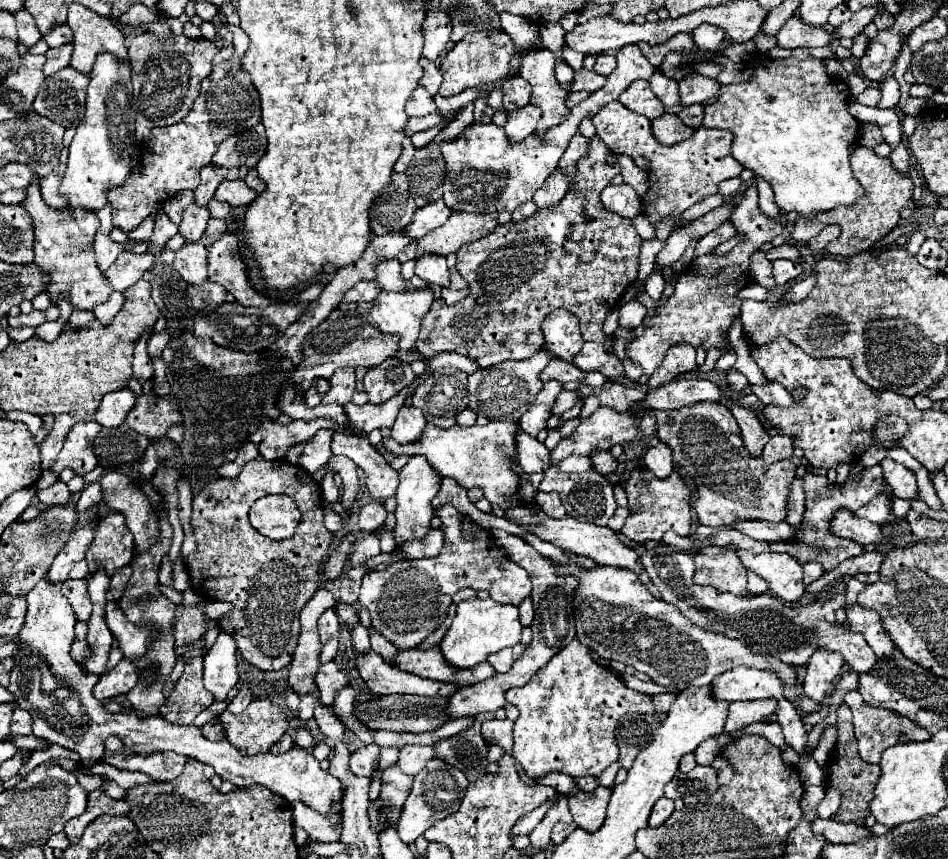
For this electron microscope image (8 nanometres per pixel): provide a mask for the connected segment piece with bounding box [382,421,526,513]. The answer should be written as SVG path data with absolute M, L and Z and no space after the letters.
M490 421L488 425L472 425L468 429L464 427L450 427L450 429L438 429L432 427L430 423L424 429L424 435L416 443L408 445L398 445L392 437L384 439L384 447L392 451L394 455L424 455L430 465L444 477L452 477L460 487L472 489L480 487L484 491L484 497L492 503L498 505L502 511L512 511L512 507L526 505L518 491L520 491L520 475L514 471L514 465L518 463L516 459L516 433L518 427L512 421Z

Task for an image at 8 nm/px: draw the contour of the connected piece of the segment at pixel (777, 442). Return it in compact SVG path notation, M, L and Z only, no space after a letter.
M778 433L778 435L770 437L770 443L766 443L766 447L762 451L765 460L764 469L768 469L772 463L776 463L780 459L790 459L792 449L794 449L794 437L792 435Z

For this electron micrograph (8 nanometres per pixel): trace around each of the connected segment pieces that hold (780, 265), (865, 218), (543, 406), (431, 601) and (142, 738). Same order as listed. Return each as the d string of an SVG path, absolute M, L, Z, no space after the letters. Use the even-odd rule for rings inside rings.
M776 259L772 263L772 271L774 271L774 279L778 285L784 285L792 279L796 279L798 275L802 275L802 265L800 263L794 263L794 261L788 261L788 259Z
M862 145L856 147L856 151L850 157L850 163L852 163L852 171L854 171L856 179L866 189L864 199L860 199L858 203L848 205L848 207L836 207L824 215L818 215L816 219L798 217L794 233L792 233L794 241L806 243L808 239L816 237L826 225L838 223L842 229L842 235L836 241L832 241L826 249L830 253L856 255L860 251L868 251L872 245L882 241L886 237L886 233L890 233L896 227L896 223L900 219L900 211L908 205L908 201L912 199L912 193L914 193L914 183L912 183L910 175L896 171L888 157L878 157L872 149L862 147Z
M556 379L544 383L544 387L542 387L542 391L538 393L536 401L530 405L530 409L528 409L528 411L520 417L520 421L518 421L520 427L522 427L528 435L536 437L538 431L546 429L546 421L548 421L548 417L552 415L552 407L554 407L554 401L556 401L556 397L558 397L560 391L562 391L562 385L560 385Z
M450 503L444 505L442 509L438 509L436 515L442 519L442 531L446 533L446 545L444 545L444 549L442 549L442 553L438 557L392 563L392 565L388 565L382 571L370 571L362 579L360 599L358 599L360 605L370 611L372 627L380 635L384 635L390 643L394 643L398 649L412 649L418 643L422 643L446 619L448 607L452 603L452 597L460 589L470 587L474 591L490 591L490 597L494 601L498 601L498 603L504 603L504 605L518 605L532 591L532 583L528 579L528 573L520 565L516 565L514 561L510 561L504 555L504 551L496 545L494 535L490 531L478 527L476 537L468 541L468 539L464 539L460 535L460 521L462 521L464 515L458 513Z
M44 577L34 589L26 595L28 613L22 631L16 637L18 649L14 651L14 667L10 673L8 691L14 695L18 707L30 711L32 715L32 733L36 737L50 739L66 749L72 749L80 755L82 765L92 767L104 755L104 741L110 735L122 739L124 747L138 755L152 755L152 753L166 753L174 751L178 755L192 757L204 765L212 765L214 771L224 779L238 787L250 785L264 785L276 795L296 801L302 799L322 815L328 815L332 823L338 821L338 809L330 809L332 803L340 803L344 795L344 785L324 771L318 759L304 751L304 749L290 749L284 755L258 755L244 759L240 751L230 745L228 741L208 741L202 735L202 729L196 725L188 727L172 727L160 715L150 715L140 719L136 713L132 715L114 715L104 709L102 701L92 697L92 687L98 681L94 675L84 675L80 665L70 657L70 645L74 639L74 611L66 597L60 593L60 585L50 585ZM68 689L72 701L58 701L56 691ZM78 699L78 701L74 701Z

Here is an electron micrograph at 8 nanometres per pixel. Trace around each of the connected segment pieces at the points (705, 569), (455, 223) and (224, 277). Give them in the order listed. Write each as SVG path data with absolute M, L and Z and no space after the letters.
M724 549L716 557L696 555L694 565L694 583L712 585L718 591L728 591L734 595L750 595L746 591L746 569L740 565L734 549Z
M452 213L442 227L430 231L418 241L416 257L428 255L428 253L436 253L436 255L456 253L464 243L482 239L494 227L496 227L496 217L492 215Z
M224 233L208 253L208 281L222 283L226 291L242 305L266 307L272 301L262 301L262 295L248 285L246 265L240 255L238 239L232 233Z

